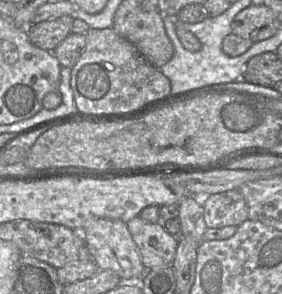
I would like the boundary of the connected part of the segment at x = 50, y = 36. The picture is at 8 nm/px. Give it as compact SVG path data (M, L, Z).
M62 16L57 19L32 24L26 29L30 42L45 51L53 52L70 33L74 18Z

